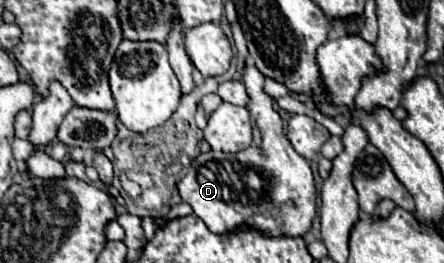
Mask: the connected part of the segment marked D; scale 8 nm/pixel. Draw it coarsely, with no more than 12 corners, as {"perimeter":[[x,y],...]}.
{"perimeter":[[245,66],[255,146],[199,154],[177,190],[215,232],[305,236],[311,166]]}

